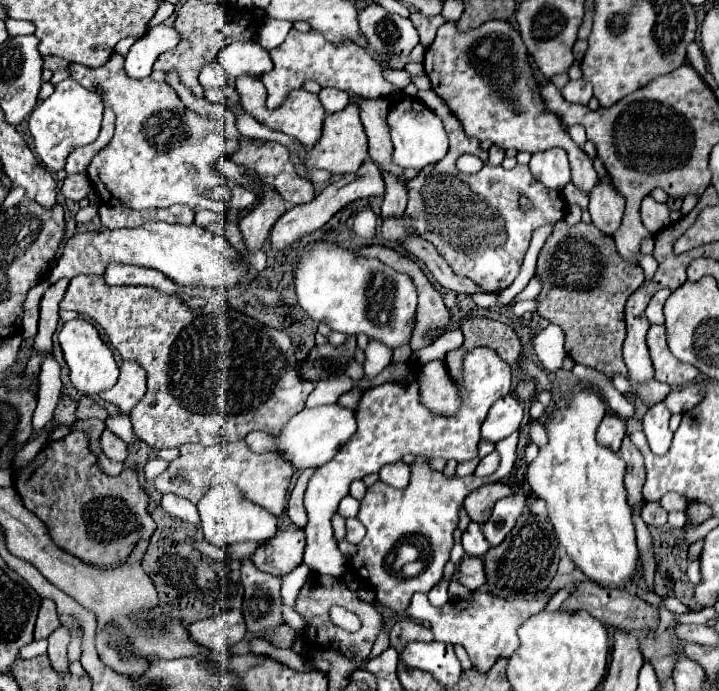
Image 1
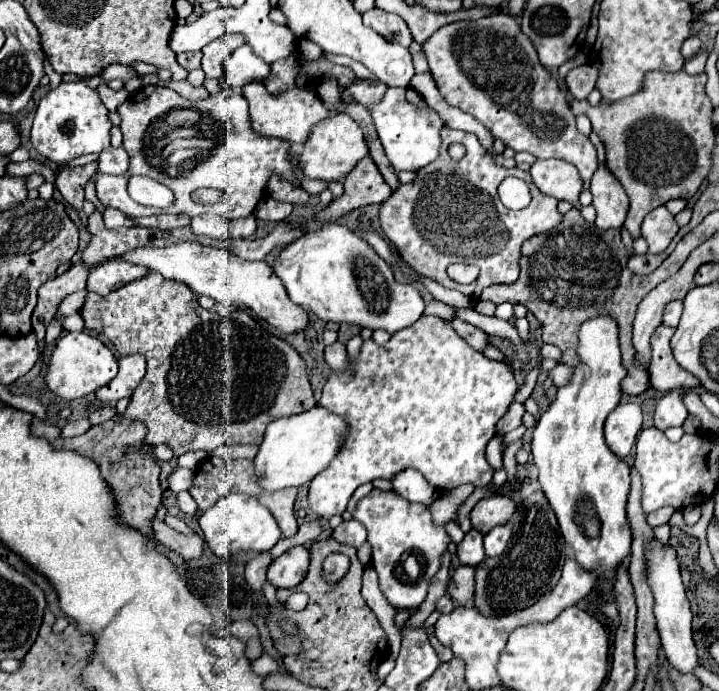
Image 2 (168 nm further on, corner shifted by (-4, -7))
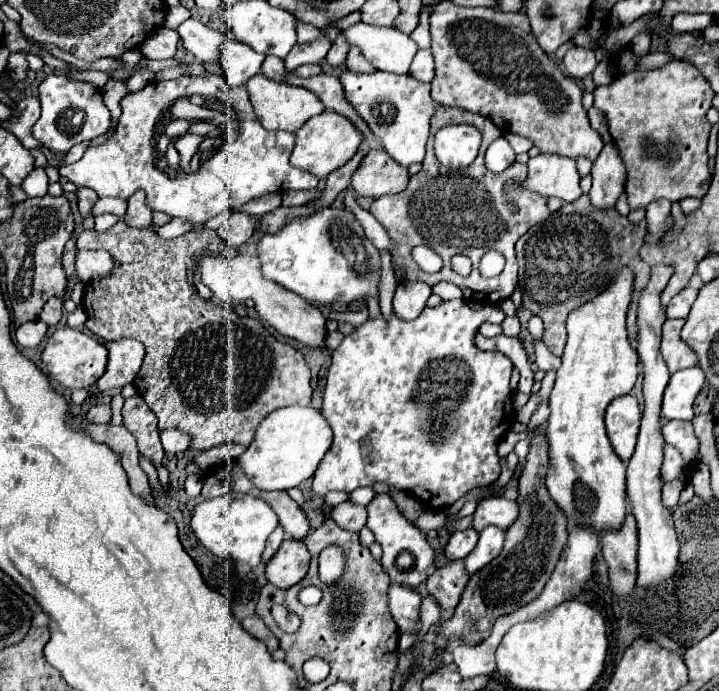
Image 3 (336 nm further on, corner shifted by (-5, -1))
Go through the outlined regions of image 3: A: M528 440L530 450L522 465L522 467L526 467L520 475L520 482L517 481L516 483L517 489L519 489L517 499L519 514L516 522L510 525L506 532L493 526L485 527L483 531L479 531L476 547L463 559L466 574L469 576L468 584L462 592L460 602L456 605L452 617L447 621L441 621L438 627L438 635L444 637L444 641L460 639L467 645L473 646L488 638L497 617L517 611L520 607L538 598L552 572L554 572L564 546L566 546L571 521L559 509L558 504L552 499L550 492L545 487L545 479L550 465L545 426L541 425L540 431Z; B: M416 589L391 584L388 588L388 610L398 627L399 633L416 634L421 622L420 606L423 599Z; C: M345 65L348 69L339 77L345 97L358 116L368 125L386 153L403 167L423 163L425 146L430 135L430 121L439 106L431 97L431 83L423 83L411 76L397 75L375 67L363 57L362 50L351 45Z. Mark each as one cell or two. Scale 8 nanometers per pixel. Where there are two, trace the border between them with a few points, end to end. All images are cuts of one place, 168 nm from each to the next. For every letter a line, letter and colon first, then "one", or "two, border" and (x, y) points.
A: two, border (505, 532), (503, 545), (499, 553), (488, 564), (469, 576)
B: one
C: two, border (348, 69), (355, 72), (372, 72), (375, 70)

